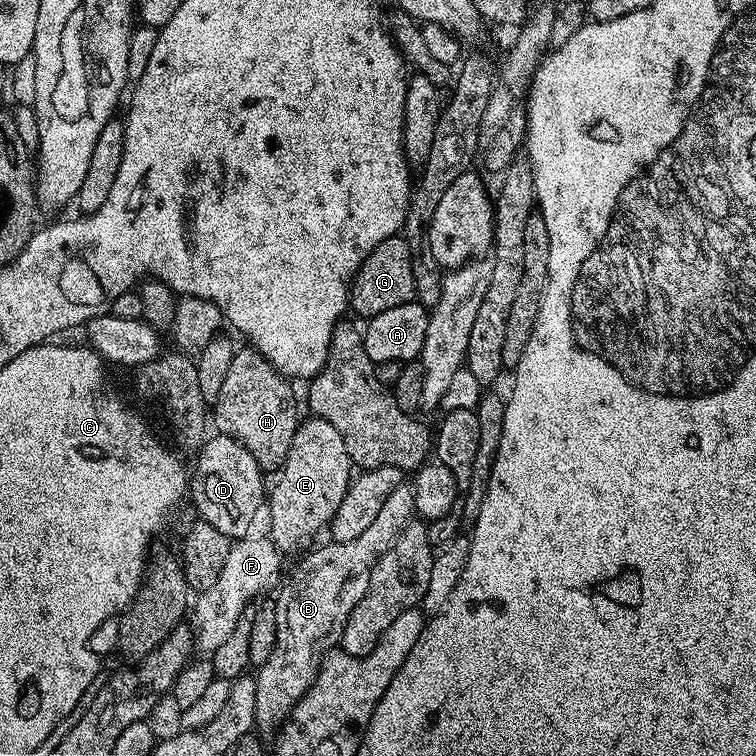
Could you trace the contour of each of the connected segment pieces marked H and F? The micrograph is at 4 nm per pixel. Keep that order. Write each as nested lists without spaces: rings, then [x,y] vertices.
[[[251,346],[241,347],[234,354],[230,370],[222,382],[222,390],[218,390],[218,398],[210,408],[211,419],[212,416],[216,419],[215,431],[242,442],[242,446],[254,454],[254,462],[258,462],[261,470],[279,469],[290,450],[290,442],[294,442],[298,415],[296,416],[296,396],[288,384],[291,384],[289,377],[282,375],[262,353]]]
[[[240,538],[233,543],[230,554],[226,554],[226,566],[222,566],[222,574],[218,574],[218,582],[214,582],[210,590],[199,593],[191,605],[190,627],[194,633],[195,647],[199,651],[200,648],[204,651],[201,653],[211,654],[218,650],[218,646],[222,646],[222,642],[226,642],[226,638],[234,634],[234,626],[238,626],[238,622],[249,611],[253,601],[263,597],[276,579],[281,579],[280,549],[271,539],[252,539]]]

